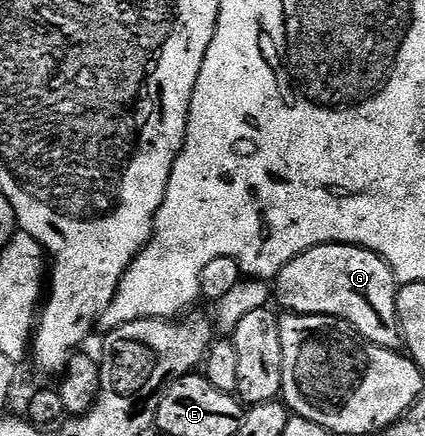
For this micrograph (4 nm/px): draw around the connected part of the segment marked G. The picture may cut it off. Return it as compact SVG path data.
M322 244L287 264L273 281L275 296L288 313L332 316L352 324L369 342L396 350L404 347L399 325L399 288L386 260L357 244Z

